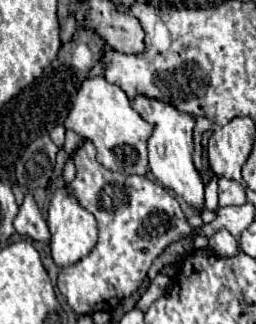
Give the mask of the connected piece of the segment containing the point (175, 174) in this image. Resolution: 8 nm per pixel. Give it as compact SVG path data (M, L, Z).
M151 98L147 106L143 108L143 118L153 126L153 134L149 136L149 170L155 174L155 178L173 190L177 196L187 200L195 208L203 208L203 182L199 172L193 166L191 154L193 154L193 128L195 118L187 112L179 112L175 106L167 102L159 102L157 98Z

